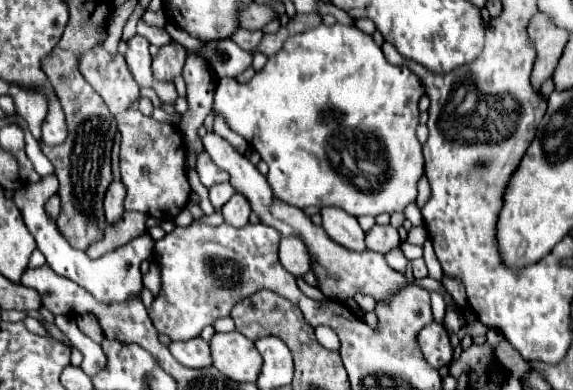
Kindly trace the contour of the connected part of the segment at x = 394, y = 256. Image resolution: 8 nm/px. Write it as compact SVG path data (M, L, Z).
M394 249L394 253L386 255L386 261L388 261L388 265L390 265L392 269L396 269L398 273L405 273L406 263L408 263L408 261L404 259L404 255L402 255L400 249Z

